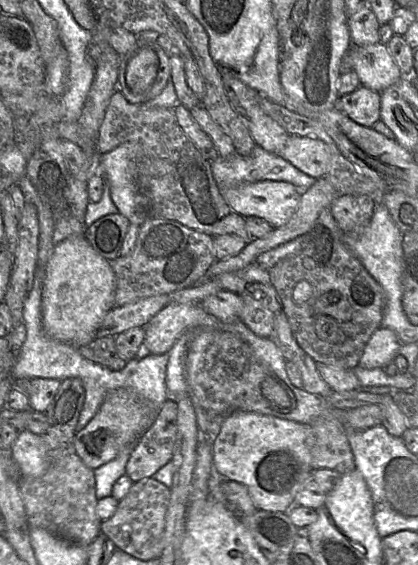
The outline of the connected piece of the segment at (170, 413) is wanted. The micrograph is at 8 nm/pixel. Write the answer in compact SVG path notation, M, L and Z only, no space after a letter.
M167 399L153 425L136 441L125 474L133 483L152 477L173 456L177 437L177 404Z

